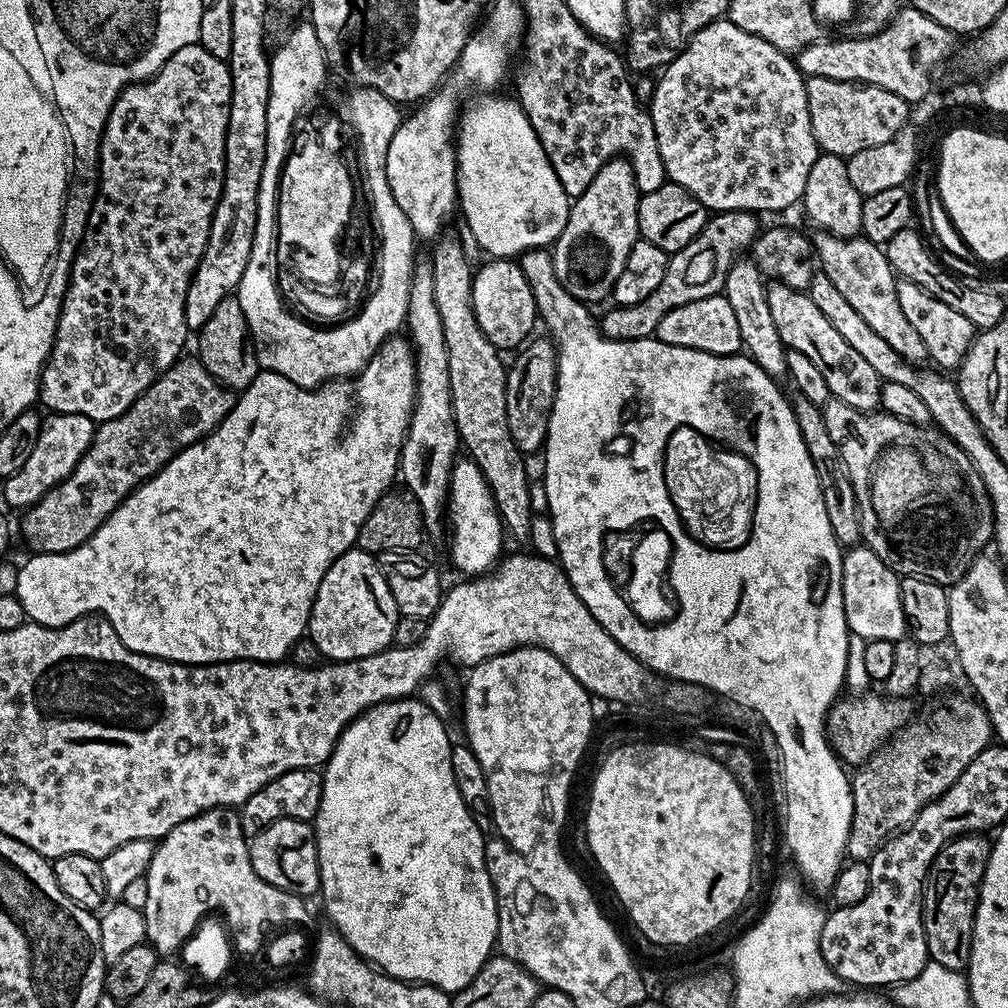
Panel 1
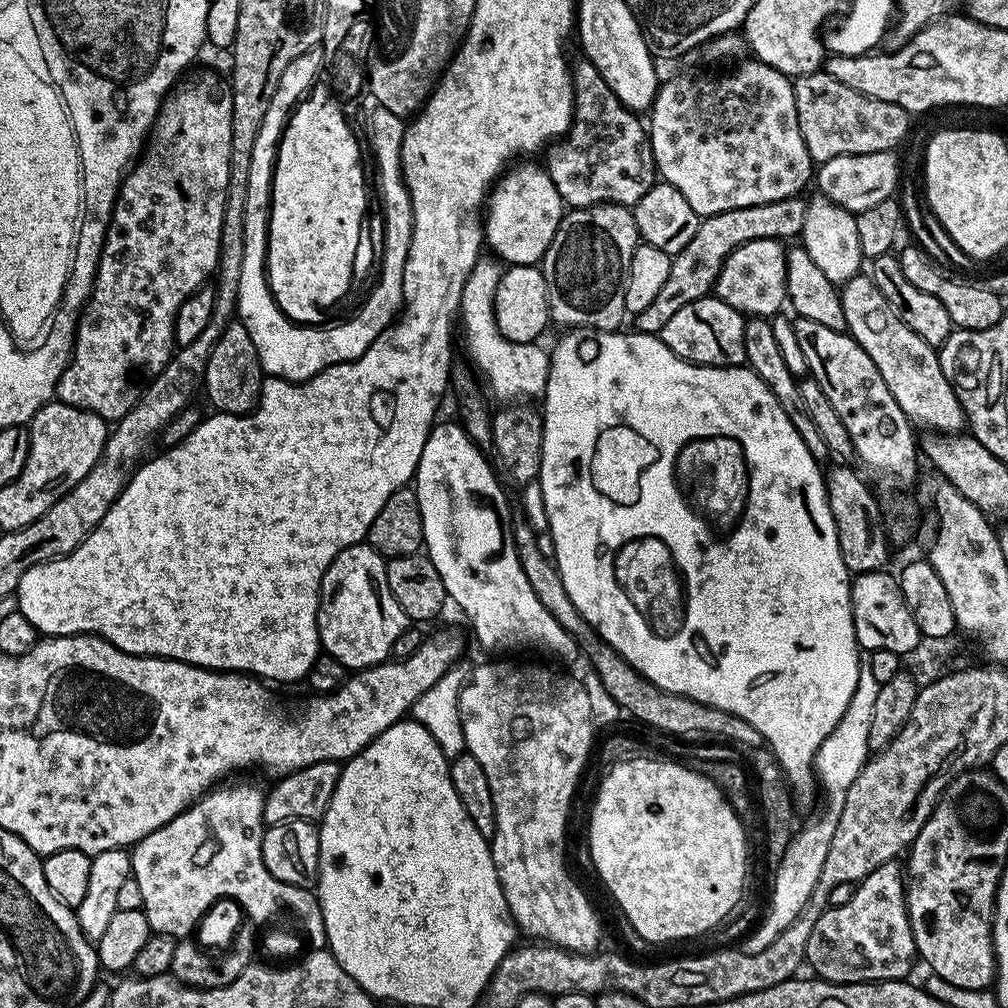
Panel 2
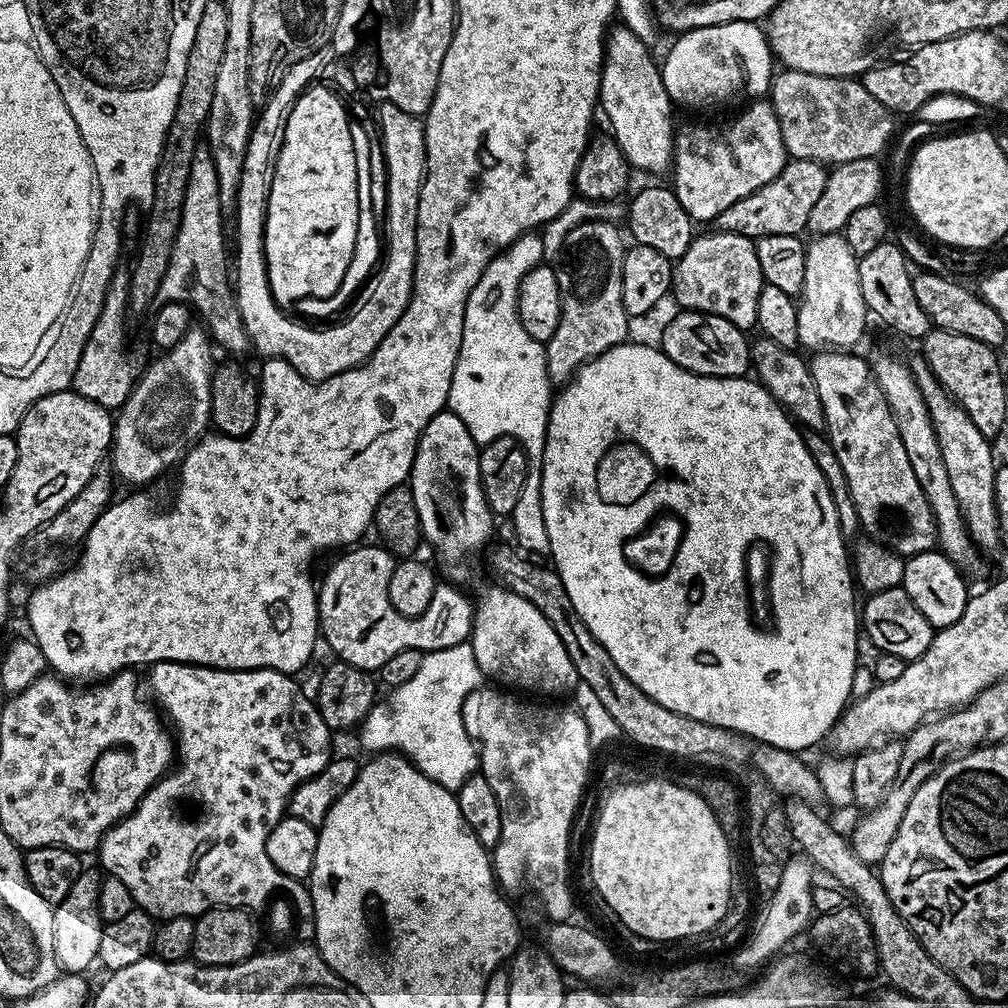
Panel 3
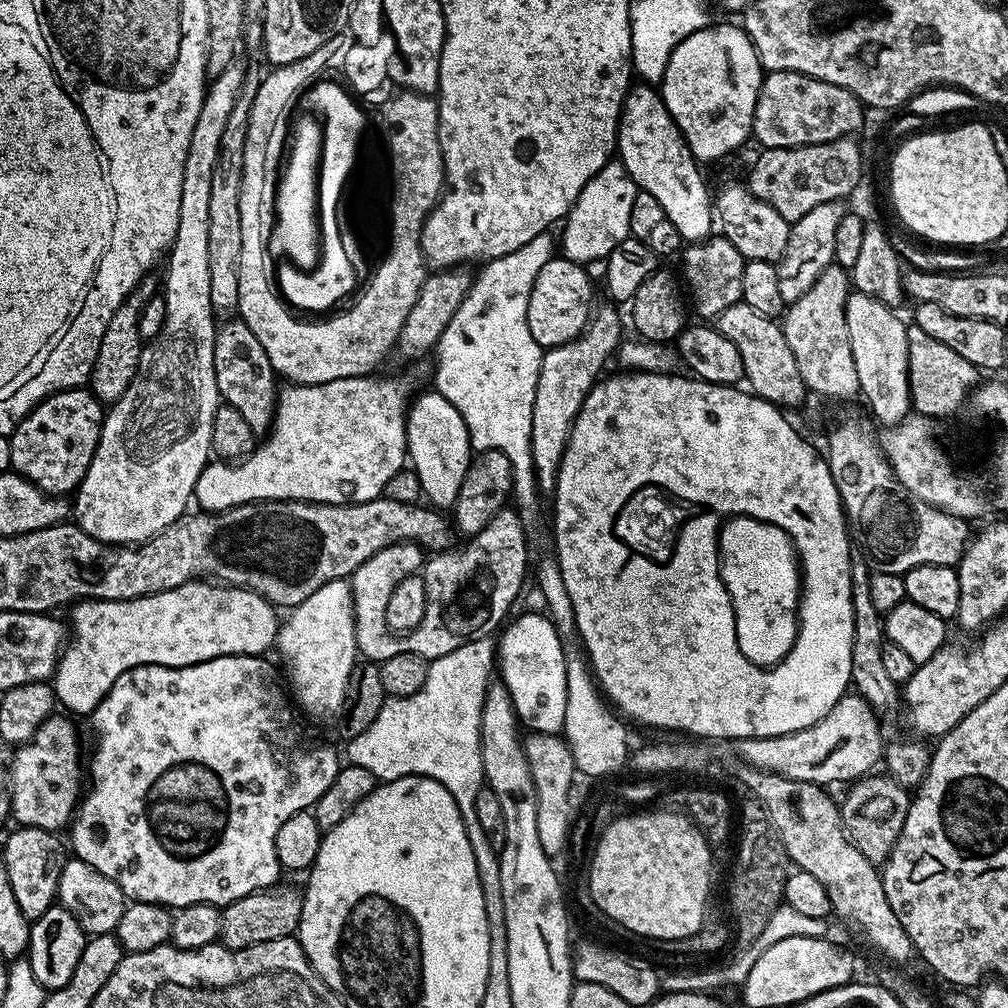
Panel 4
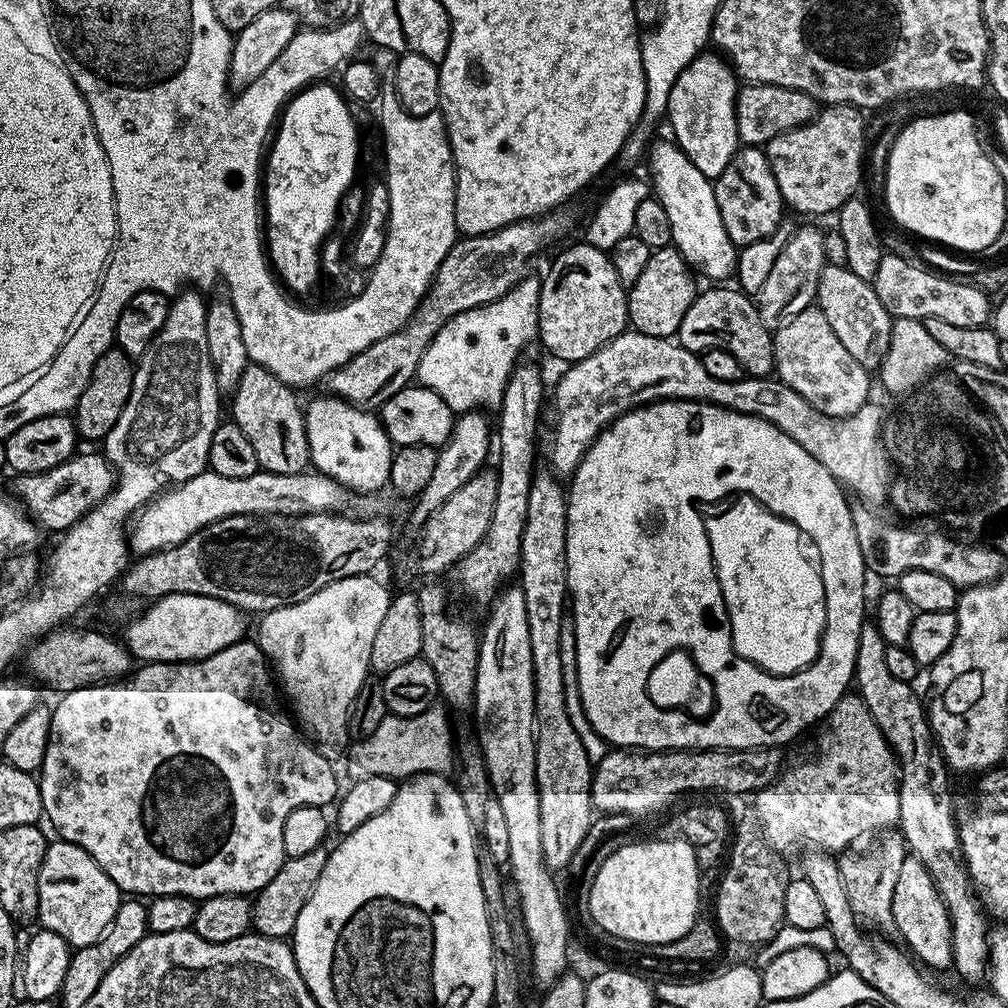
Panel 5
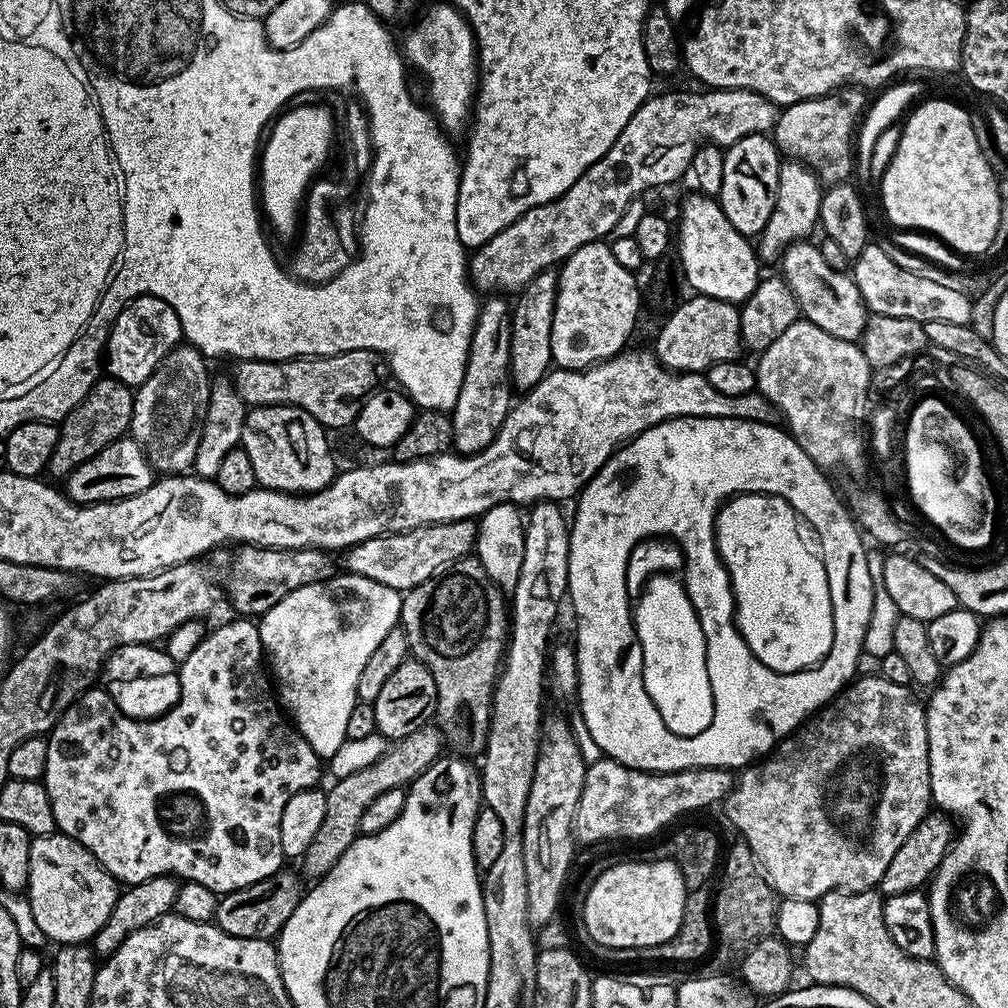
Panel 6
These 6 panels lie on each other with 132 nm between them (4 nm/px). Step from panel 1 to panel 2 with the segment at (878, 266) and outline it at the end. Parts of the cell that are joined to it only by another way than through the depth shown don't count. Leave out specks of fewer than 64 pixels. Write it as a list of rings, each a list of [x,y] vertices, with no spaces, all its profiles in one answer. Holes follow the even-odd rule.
[[[857,274],[852,276],[839,289],[840,305],[844,315],[844,326],[849,336],[870,354],[870,362],[878,366],[878,374],[882,374],[882,382],[894,394],[894,402],[912,421],[920,424],[924,430],[936,434],[956,434],[965,427],[964,411],[950,386],[946,382],[946,374],[942,374],[942,366],[937,349],[932,348],[882,298],[882,290],[874,286],[871,275]]]

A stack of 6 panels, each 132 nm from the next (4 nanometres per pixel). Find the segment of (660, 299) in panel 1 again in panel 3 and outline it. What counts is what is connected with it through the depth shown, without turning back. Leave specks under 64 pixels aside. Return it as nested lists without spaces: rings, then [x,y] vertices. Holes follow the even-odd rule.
[[[789,159],[778,178],[754,190],[754,194],[746,194],[746,198],[734,202],[734,206],[726,206],[726,210],[716,216],[715,227],[721,232],[740,232],[753,238],[800,236],[807,229],[810,210],[826,188],[829,173],[829,169],[816,160]]]

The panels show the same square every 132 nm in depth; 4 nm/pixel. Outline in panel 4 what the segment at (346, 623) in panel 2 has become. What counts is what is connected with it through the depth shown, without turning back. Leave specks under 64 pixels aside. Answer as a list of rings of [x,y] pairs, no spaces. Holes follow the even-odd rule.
[[[409,542],[378,550],[374,558],[366,558],[366,562],[362,562],[362,566],[352,572],[350,583],[356,623],[356,650],[365,661],[382,662],[386,658],[394,658],[394,654],[399,652],[408,652],[408,636],[412,640],[420,640],[420,632],[424,632],[421,624],[407,634],[397,634],[390,630],[386,622],[386,602],[390,602],[390,594],[394,586],[402,582],[402,578],[417,575],[425,564],[426,556],[420,545]]]

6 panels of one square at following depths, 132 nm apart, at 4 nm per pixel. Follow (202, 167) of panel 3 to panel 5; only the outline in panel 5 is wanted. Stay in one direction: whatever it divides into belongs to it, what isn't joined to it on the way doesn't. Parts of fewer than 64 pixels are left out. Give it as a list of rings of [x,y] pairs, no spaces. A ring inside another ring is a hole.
[[[249,363],[242,378],[238,378],[236,391],[231,393],[231,423],[246,434],[265,472],[298,474],[309,467],[312,455],[306,434],[306,412],[302,404],[296,401],[295,395],[297,393],[277,376],[270,374],[270,370],[254,363]]]

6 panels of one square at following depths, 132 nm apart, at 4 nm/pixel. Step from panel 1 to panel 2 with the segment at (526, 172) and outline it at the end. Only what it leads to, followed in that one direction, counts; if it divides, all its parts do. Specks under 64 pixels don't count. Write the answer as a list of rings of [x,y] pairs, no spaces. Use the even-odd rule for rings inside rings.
[[[520,166],[514,169],[509,169],[491,189],[486,201],[484,239],[487,247],[505,265],[539,265],[558,230],[566,205],[543,167]]]

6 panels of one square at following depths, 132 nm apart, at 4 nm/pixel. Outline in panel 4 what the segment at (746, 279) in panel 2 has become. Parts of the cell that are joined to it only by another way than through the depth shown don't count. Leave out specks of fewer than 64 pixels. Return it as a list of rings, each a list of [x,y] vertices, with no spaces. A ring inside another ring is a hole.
[[[716,234],[707,240],[692,242],[683,249],[684,278],[683,283],[688,283],[686,292],[692,295],[692,304],[701,321],[712,322],[730,306],[742,301],[742,274],[746,263],[742,254],[734,250],[734,246],[723,235]]]

